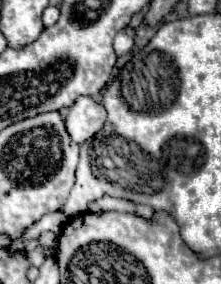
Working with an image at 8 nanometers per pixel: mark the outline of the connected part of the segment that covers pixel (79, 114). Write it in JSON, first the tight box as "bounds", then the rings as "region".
{"bounds":[65,96,105,144],"region":[[[79,96],[75,104],[65,114],[65,126],[69,136],[77,144],[85,144],[85,140],[93,140],[97,132],[105,126],[105,108],[101,102],[95,102],[89,96]]]}

